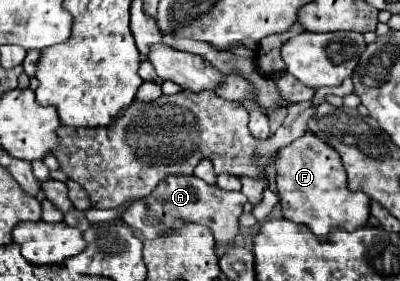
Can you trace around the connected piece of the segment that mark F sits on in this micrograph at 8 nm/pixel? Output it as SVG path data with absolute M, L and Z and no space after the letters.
M306 132L292 144L280 148L276 152L274 164L284 218L296 224L306 224L314 236L322 240L326 240L328 232L334 228L354 232L368 222L370 198L366 194L348 190L346 170L342 166L340 154L312 132Z

